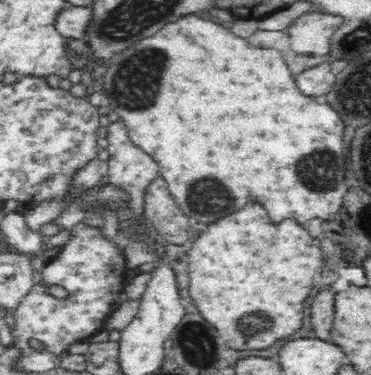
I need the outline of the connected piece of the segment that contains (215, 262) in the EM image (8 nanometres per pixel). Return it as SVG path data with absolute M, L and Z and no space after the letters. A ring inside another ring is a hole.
M250 205L206 229L190 249L190 291L198 313L210 323L234 351L264 351L276 341L286 339L302 329L306 297L310 295L316 275L322 271L320 249L304 227L296 221L272 227L262 207Z

